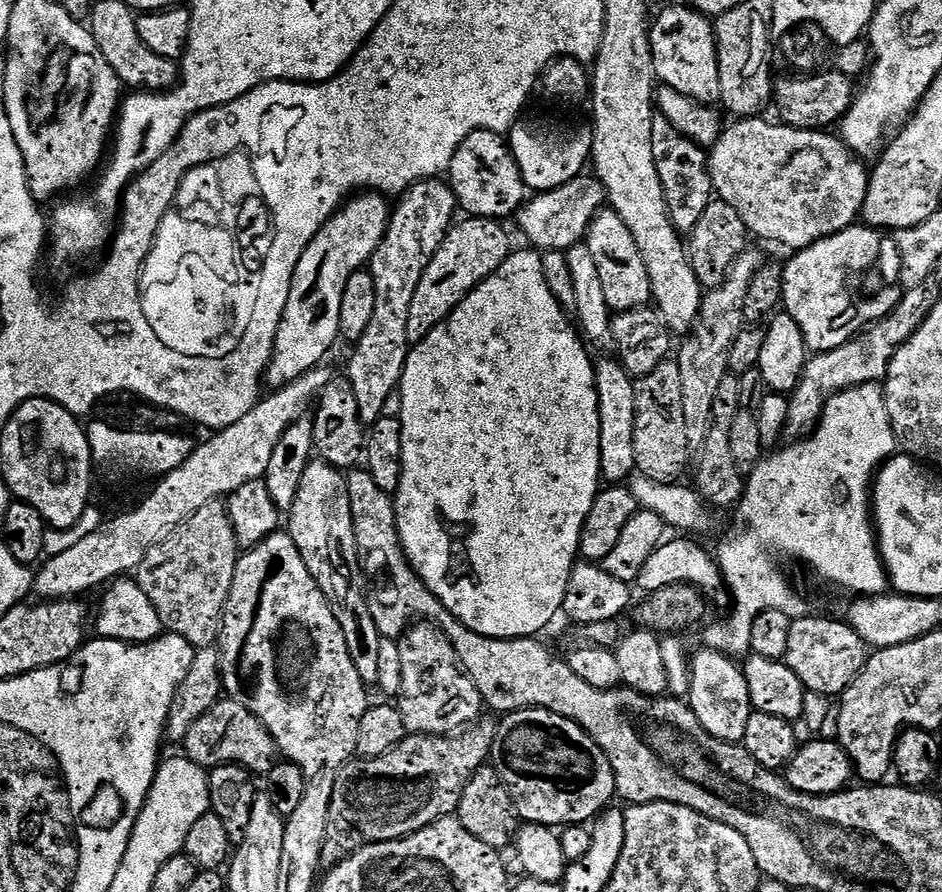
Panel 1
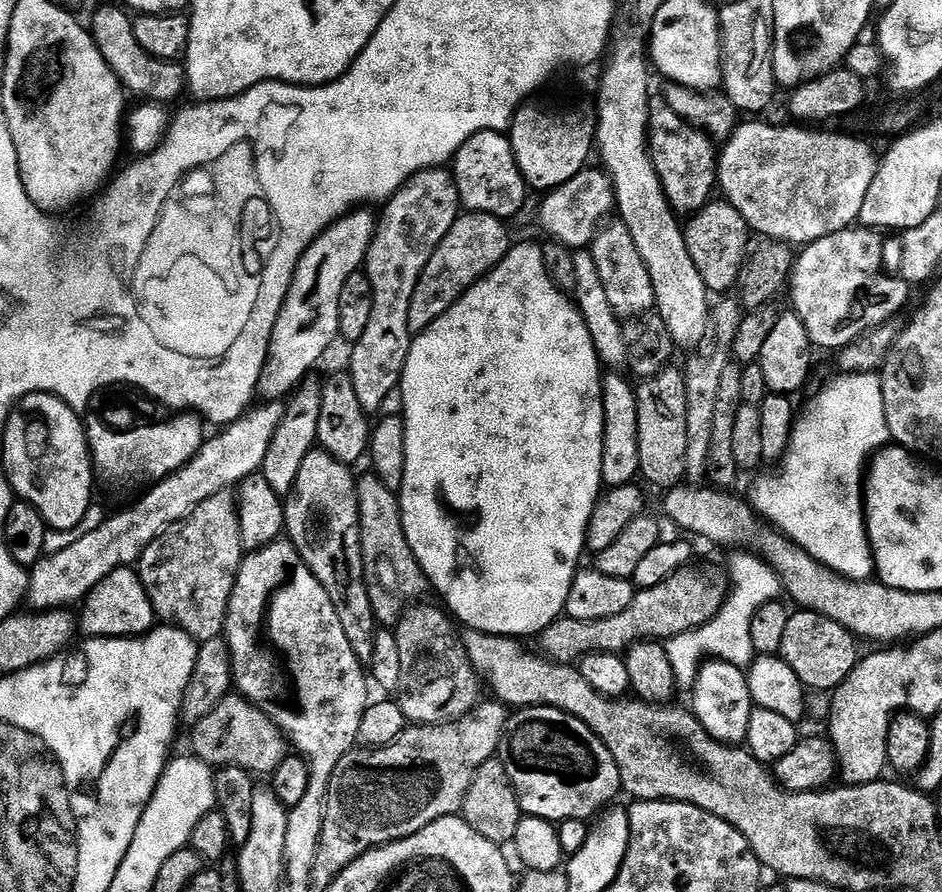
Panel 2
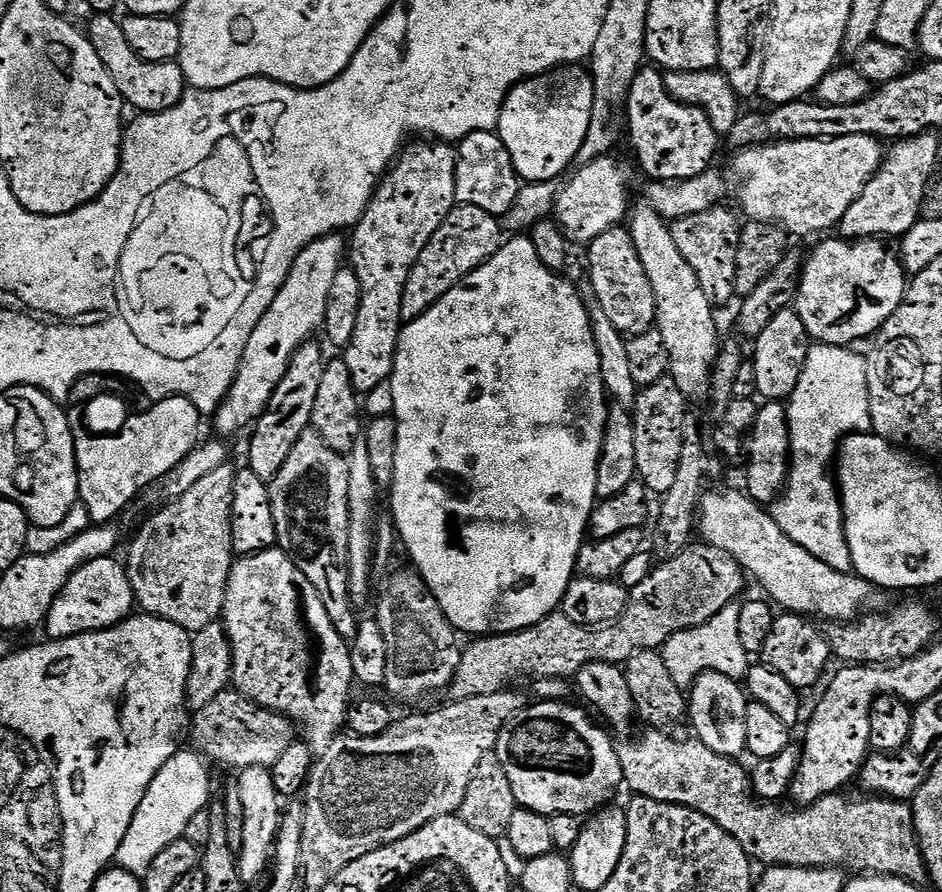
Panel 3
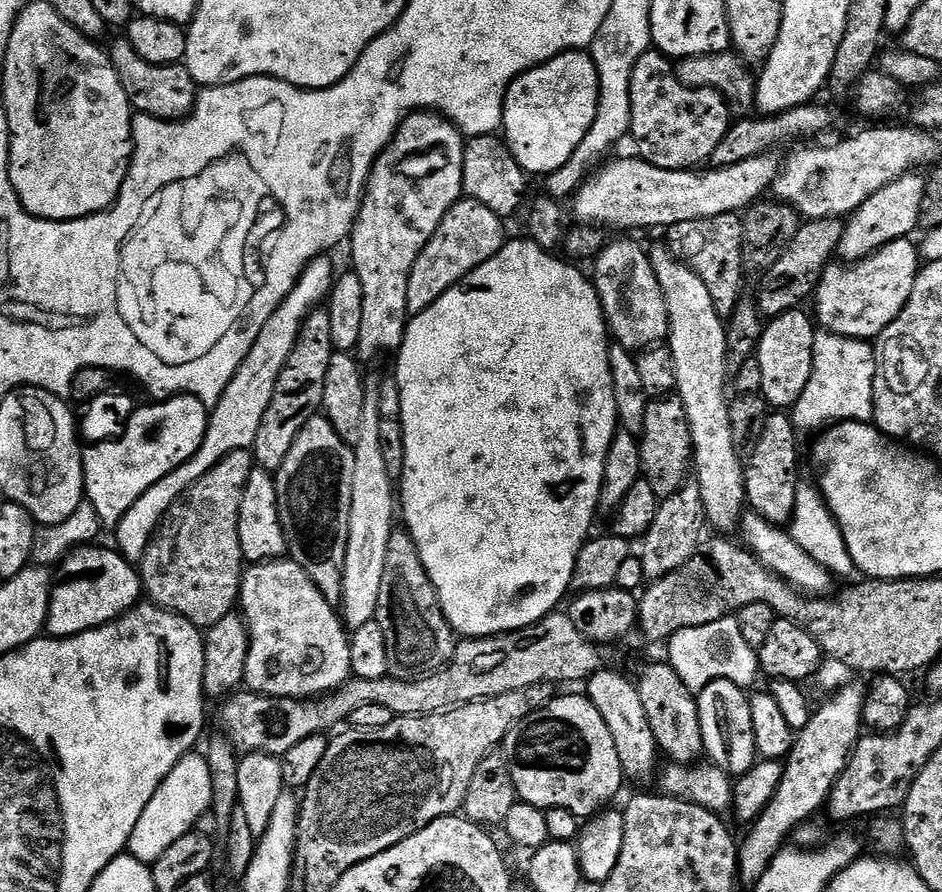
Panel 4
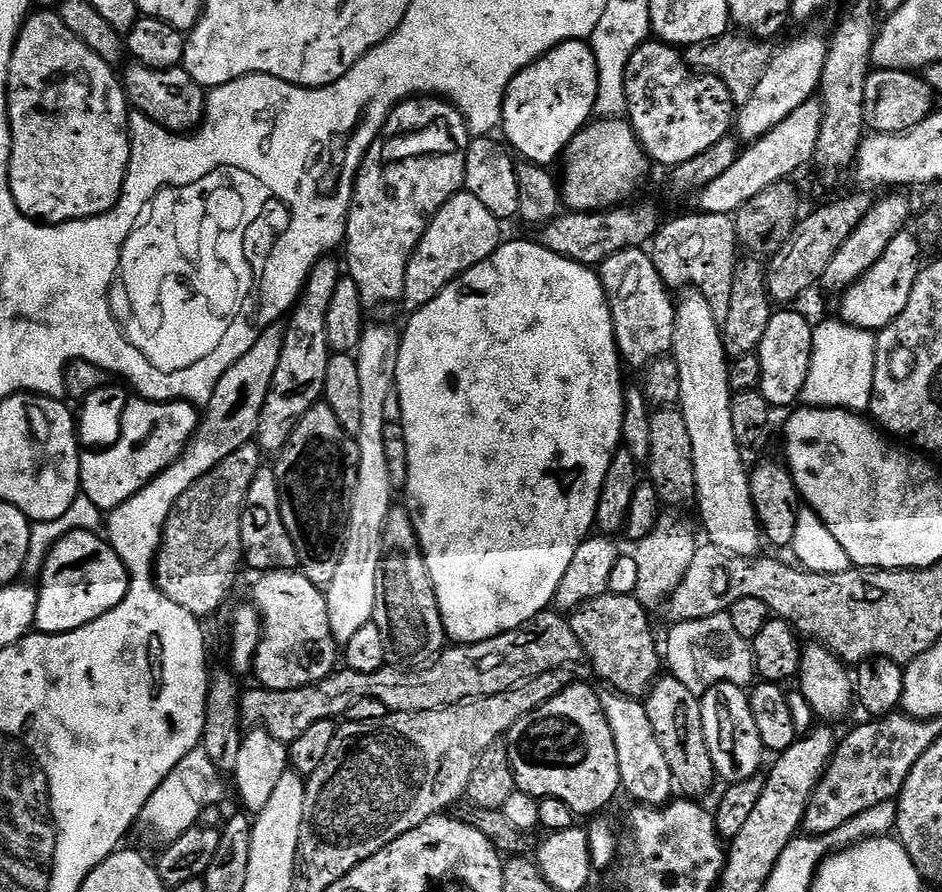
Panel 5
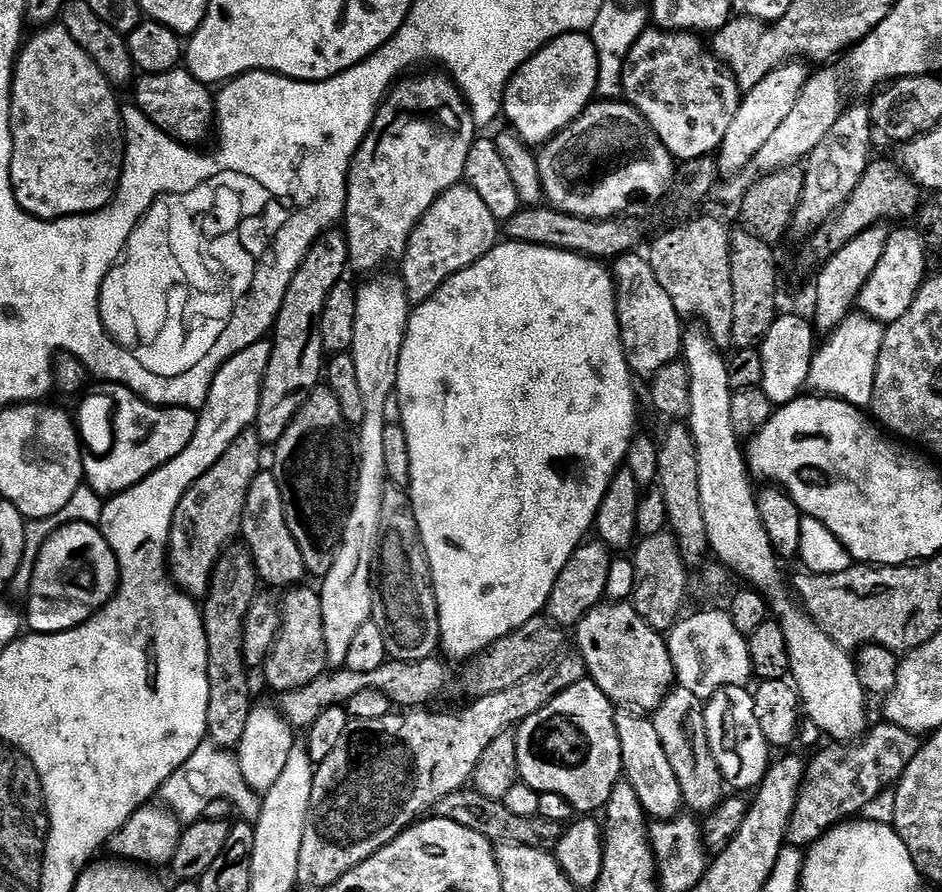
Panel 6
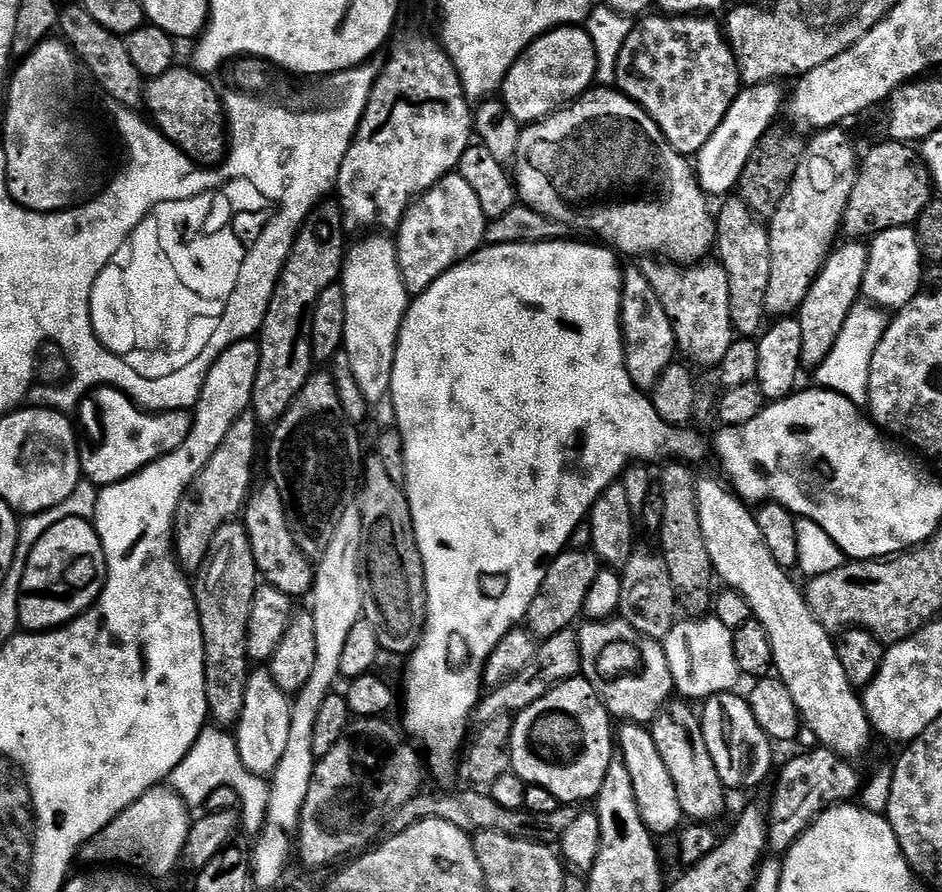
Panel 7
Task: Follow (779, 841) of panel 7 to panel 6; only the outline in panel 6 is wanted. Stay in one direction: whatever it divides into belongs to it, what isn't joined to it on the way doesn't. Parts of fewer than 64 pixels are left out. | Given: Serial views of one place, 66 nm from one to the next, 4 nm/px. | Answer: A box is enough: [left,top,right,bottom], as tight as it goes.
[787,722,922,850]

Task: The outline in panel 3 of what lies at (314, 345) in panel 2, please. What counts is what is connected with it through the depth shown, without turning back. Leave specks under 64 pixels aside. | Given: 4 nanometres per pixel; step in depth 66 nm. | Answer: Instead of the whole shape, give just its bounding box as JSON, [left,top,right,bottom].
[214,234,346,436]

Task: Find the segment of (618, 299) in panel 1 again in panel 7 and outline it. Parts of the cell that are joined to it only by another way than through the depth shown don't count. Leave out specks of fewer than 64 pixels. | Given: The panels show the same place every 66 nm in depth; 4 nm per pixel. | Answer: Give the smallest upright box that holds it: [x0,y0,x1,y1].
[620,267,677,390]

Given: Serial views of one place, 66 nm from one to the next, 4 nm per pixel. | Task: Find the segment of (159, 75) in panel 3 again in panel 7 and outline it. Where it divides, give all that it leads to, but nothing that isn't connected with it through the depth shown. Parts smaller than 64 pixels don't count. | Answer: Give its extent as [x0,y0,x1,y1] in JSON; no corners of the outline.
[146,66,230,166]

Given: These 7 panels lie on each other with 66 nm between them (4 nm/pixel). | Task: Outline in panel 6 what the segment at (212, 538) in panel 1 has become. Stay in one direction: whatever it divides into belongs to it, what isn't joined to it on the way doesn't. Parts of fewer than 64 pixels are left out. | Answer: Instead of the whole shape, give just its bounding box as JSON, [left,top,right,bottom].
[168,429,264,598]

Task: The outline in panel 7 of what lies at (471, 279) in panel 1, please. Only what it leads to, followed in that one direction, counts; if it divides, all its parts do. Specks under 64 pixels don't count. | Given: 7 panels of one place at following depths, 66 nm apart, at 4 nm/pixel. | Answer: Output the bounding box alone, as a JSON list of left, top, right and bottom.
[395,174,489,297]

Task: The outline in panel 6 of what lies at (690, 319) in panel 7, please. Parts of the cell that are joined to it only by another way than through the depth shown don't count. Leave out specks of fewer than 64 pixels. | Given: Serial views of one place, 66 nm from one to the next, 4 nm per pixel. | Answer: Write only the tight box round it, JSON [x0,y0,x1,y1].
[650,219,734,346]

